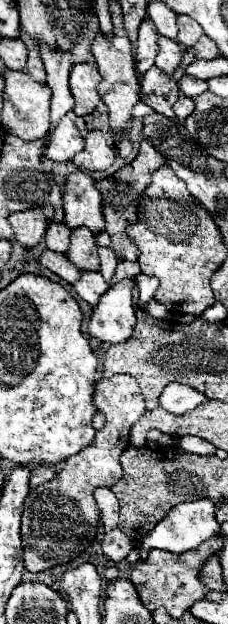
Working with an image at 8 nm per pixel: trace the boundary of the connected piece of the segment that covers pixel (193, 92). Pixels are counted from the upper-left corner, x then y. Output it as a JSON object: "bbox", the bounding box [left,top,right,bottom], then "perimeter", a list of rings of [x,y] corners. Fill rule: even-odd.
{"bbox":[181,75,207,97],"perimeter":[[[183,75],[181,79],[181,93],[183,95],[189,95],[189,97],[197,97],[201,93],[207,91],[207,81],[201,81],[201,79],[195,79],[191,75]]]}

